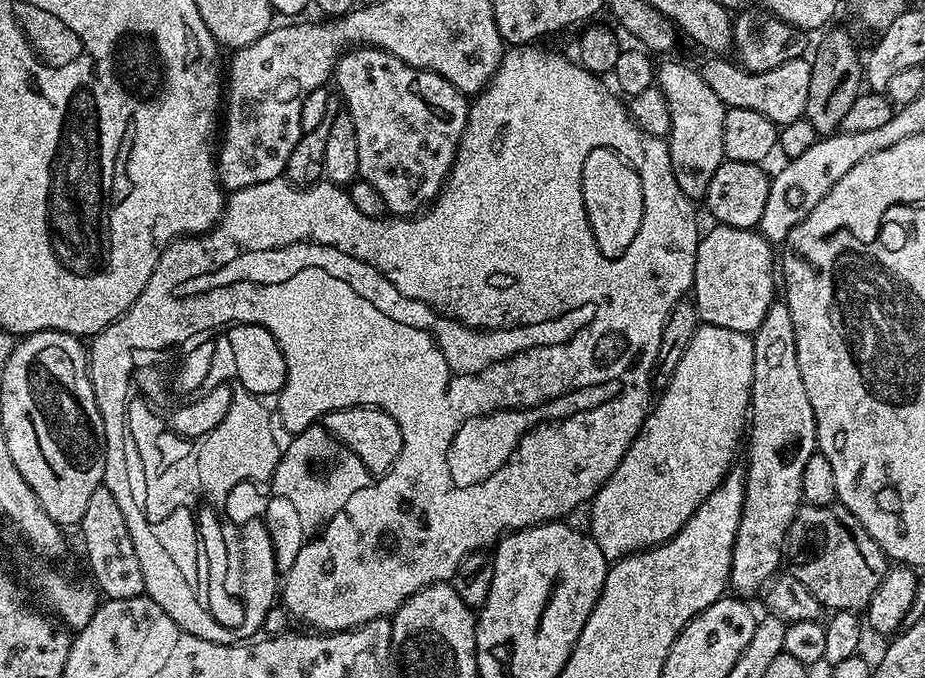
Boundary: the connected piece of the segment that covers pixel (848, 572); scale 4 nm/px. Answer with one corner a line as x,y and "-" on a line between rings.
839,503
800,507
788,531
786,564
792,567
789,568
791,576
798,578
825,610
857,614
867,609
874,590
882,586
890,567
888,556
878,542
874,542
862,522

